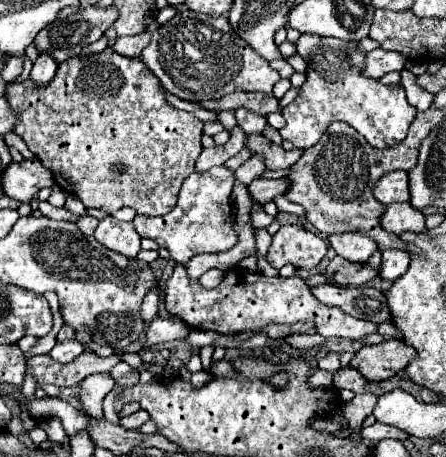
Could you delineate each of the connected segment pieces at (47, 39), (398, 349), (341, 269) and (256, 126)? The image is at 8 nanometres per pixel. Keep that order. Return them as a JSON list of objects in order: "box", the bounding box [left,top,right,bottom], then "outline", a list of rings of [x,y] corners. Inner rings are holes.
[{"box":[34,5,118,63],"outline":[[[90,5],[44,27],[34,43],[38,45],[38,51],[50,53],[58,63],[62,63],[64,59],[78,55],[86,45],[98,41],[116,19],[118,11],[114,7],[100,9]]]},{"box":[350,339,416,381],"outline":[[[392,339],[378,345],[364,345],[350,365],[368,381],[386,381],[398,371],[406,369],[412,359],[416,359],[414,347],[406,345],[400,339]]]},{"box":[326,257,380,287],"outline":[[[334,257],[326,269],[326,275],[344,287],[358,287],[380,277],[380,269],[370,267],[370,263],[352,263],[342,257]]]},{"box":[236,107,266,135],"outline":[[[244,107],[236,109],[236,119],[238,119],[238,125],[244,129],[246,135],[250,135],[250,133],[262,133],[264,127],[266,127],[266,117],[264,115],[248,111]]]}]

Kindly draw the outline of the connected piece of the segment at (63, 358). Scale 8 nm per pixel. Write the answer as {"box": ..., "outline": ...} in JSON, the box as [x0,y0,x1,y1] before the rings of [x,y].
{"box":[48,341,84,363],"outline":[[[62,341],[62,343],[56,343],[54,345],[54,349],[48,353],[54,361],[58,361],[58,363],[70,363],[72,359],[76,359],[80,353],[84,351],[84,347],[82,347],[82,343],[78,343],[78,341]]]}

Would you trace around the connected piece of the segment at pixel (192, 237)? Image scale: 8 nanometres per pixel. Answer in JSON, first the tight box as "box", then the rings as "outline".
{"box":[134,167,238,263],"outline":[[[212,167],[206,173],[192,173],[184,179],[178,205],[164,217],[136,217],[134,227],[140,237],[154,239],[160,247],[166,247],[176,263],[186,263],[198,253],[220,253],[234,247],[238,241],[234,233],[234,213],[230,205],[230,193],[234,187],[234,173],[228,167]]]}

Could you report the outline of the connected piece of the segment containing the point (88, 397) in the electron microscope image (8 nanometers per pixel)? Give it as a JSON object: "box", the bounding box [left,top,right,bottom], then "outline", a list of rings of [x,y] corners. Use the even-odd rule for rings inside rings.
{"box":[78,373,114,419],"outline":[[[110,373],[88,375],[78,387],[80,387],[78,397],[82,401],[80,411],[92,419],[104,419],[102,401],[114,387],[114,379],[110,377]]]}

